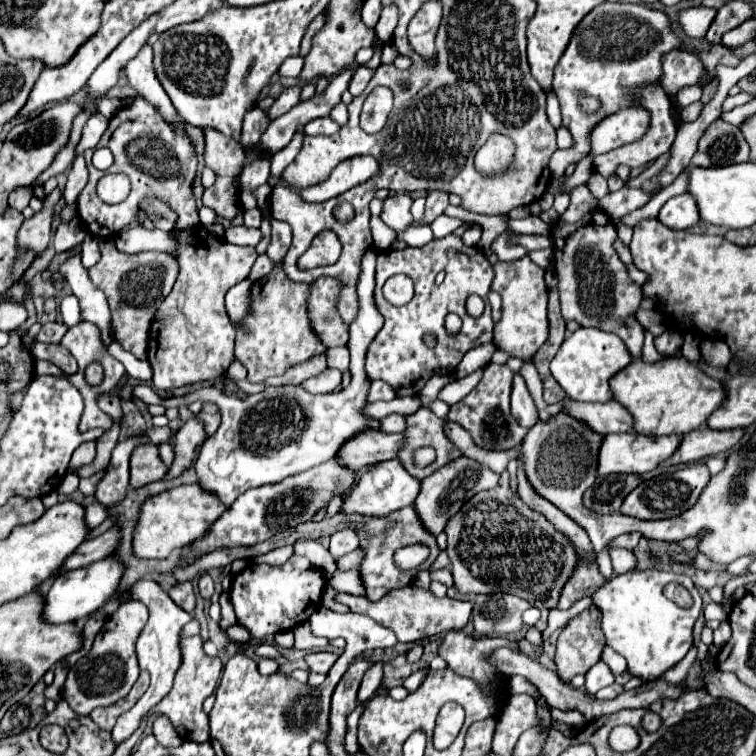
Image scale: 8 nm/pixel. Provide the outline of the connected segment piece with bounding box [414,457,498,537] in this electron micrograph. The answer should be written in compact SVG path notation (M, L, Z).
M458 457L456 461L444 465L442 469L438 469L436 473L432 473L430 477L426 477L420 483L420 495L416 497L416 503L414 503L416 515L420 515L420 521L424 523L426 531L430 531L430 535L438 537L444 531L448 519L452 515L456 515L468 499L472 499L476 493L488 491L496 485L498 485L498 475L488 471L488 467L476 463L468 457Z

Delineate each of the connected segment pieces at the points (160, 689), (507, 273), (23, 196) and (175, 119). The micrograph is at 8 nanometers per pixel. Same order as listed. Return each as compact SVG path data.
M138 579L134 585L130 585L128 589L124 589L120 595L121 603L126 601L142 601L146 607L148 607L148 623L146 627L142 629L142 633L138 635L138 641L136 641L136 655L140 669L146 669L150 673L150 687L148 691L144 693L144 697L126 713L122 713L118 717L118 723L112 731L112 741L116 745L120 745L122 741L126 741L142 723L142 719L148 715L148 711L158 705L166 695L168 691L172 689L172 683L174 683L174 675L176 671L180 669L180 663L182 663L182 651L180 651L180 631L182 627L192 619L190 613L186 613L184 609L180 609L170 597L168 593L154 581L150 579Z
M526 255L520 261L514 263L502 263L498 261L494 265L494 281L492 289L500 293L502 297L502 317L500 323L496 325L496 335L494 335L494 345L512 357L532 357L542 343L548 339L548 315L546 315L546 305L548 305L548 287L544 283L544 269L536 267L532 259Z
M20 187L16 191L10 193L10 199L8 199L8 205L22 211L28 203L30 203L30 197L32 197L32 189L30 187Z
M144 45L142 51L126 65L124 69L130 85L138 91L140 97L144 97L148 103L152 103L162 115L164 119L168 119L180 133L184 131L184 121L178 117L176 109L172 109L170 97L166 95L166 91L162 89L154 67L152 67L152 47Z

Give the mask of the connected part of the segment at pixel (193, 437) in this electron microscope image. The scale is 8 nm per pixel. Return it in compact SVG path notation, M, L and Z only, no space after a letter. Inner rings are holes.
M194 417L176 435L176 457L174 457L174 463L172 463L166 479L182 475L192 465L192 461L194 461L194 449L202 441L206 441L206 433L204 433L202 423Z

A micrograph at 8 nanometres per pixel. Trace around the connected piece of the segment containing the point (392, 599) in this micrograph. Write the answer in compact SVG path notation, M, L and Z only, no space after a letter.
M416 585L392 589L388 595L384 595L376 603L368 601L366 597L342 593L342 603L346 603L354 613L368 615L382 627L388 627L390 631L394 631L394 635L398 637L400 643L414 643L414 641L432 637L442 631L460 631L470 621L470 613L472 613L472 603L450 599L450 597L440 599L440 597L434 597L432 591L426 591Z

